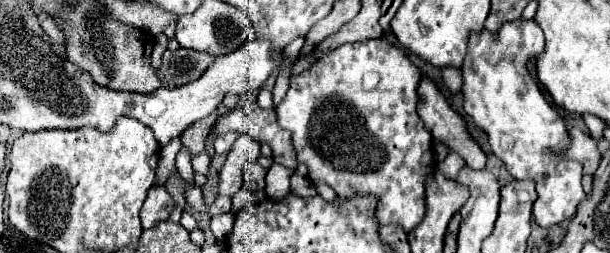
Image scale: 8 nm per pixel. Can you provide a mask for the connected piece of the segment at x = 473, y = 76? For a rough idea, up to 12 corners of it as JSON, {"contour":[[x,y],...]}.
{"contour":[[534,19],[470,33],[464,111],[550,229],[584,201],[582,165],[528,63]]}

